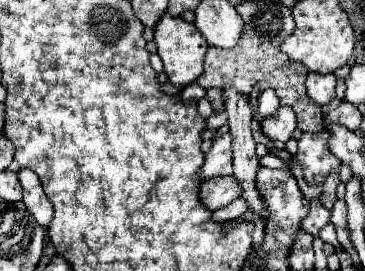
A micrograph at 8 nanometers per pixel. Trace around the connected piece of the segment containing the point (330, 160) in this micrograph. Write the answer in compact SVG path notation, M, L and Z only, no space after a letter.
M327 131L303 133L303 137L299 139L299 151L295 157L309 185L323 183L327 173L341 165L341 161L327 149L327 141L329 141Z

